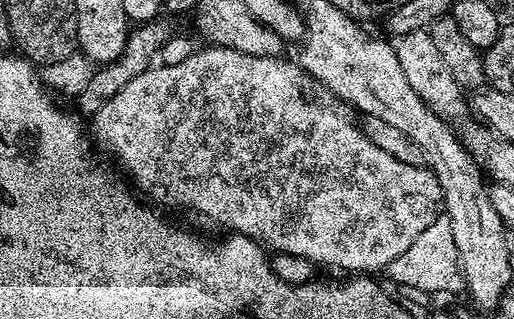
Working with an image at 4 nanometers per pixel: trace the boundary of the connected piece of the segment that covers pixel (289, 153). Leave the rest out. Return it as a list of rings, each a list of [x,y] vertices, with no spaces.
[[[220,46],[204,47],[205,48],[198,47],[183,62],[179,62],[179,66],[167,66],[166,64],[151,66],[146,72],[139,74],[139,78],[133,78],[131,82],[127,82],[127,86],[123,86],[123,90],[119,90],[119,94],[115,94],[115,98],[111,98],[111,102],[107,102],[107,106],[103,106],[103,110],[99,110],[91,118],[91,136],[95,141],[96,147],[101,150],[106,148],[106,150],[110,152],[108,155],[115,161],[116,167],[128,177],[132,187],[136,189],[142,197],[150,196],[150,198],[145,198],[148,198],[150,201],[158,200],[158,202],[153,201],[158,205],[174,204],[177,208],[194,208],[195,211],[202,212],[207,219],[214,220],[215,223],[222,224],[223,227],[229,228],[225,230],[228,230],[230,233],[238,236],[250,236],[250,238],[256,240],[258,244],[264,246],[266,249],[272,250],[272,248],[274,248],[272,250],[274,253],[298,256],[299,258],[309,261],[309,263],[314,266],[326,264],[329,268],[342,268],[345,274],[377,274],[373,272],[379,271],[380,268],[381,271],[388,269],[389,264],[395,262],[395,258],[399,258],[399,254],[403,254],[403,250],[407,250],[407,246],[411,246],[411,242],[415,242],[415,238],[419,238],[419,234],[423,234],[423,230],[427,230],[427,226],[431,226],[431,222],[435,222],[442,215],[443,197],[441,195],[441,186],[434,172],[425,166],[407,166],[405,162],[399,162],[399,158],[391,158],[391,154],[379,150],[379,146],[375,146],[375,142],[371,142],[371,138],[367,138],[364,127],[362,127],[358,121],[356,124],[356,122],[349,117],[350,109],[346,107],[346,105],[338,102],[334,97],[328,94],[322,94],[313,77],[308,76],[308,74],[301,69],[300,64],[294,62],[292,59],[289,59],[289,61],[285,60],[286,58],[278,58],[276,56],[252,56],[251,54],[243,54],[234,48],[222,48]]]

